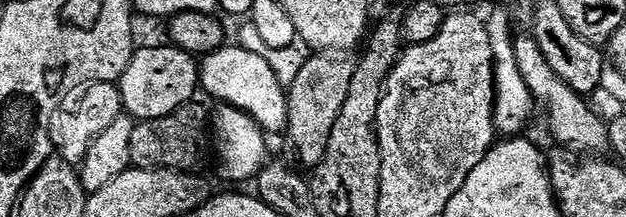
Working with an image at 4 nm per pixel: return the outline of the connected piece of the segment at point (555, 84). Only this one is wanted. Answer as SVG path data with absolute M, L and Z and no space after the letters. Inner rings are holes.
M532 34L516 36L513 39L515 61L518 63L519 73L526 82L527 89L533 94L538 104L545 106L549 114L549 131L557 139L562 139L562 144L579 147L583 153L601 153L609 147L608 126L606 120L601 120L586 100L577 92L573 92L552 71L544 59L543 53ZM569 143L574 143L569 144ZM577 146L577 147L576 147ZM603 150L604 151L601 151Z

